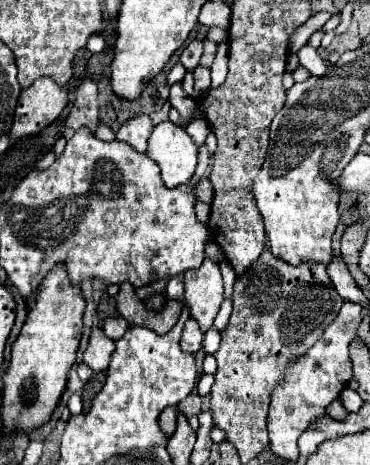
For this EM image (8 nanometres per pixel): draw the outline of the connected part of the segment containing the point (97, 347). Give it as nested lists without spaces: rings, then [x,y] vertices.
[[[92,328],[90,342],[88,342],[88,348],[84,352],[84,364],[92,372],[104,372],[104,370],[108,370],[110,356],[112,356],[114,348],[116,348],[114,340],[110,340],[100,328]]]

